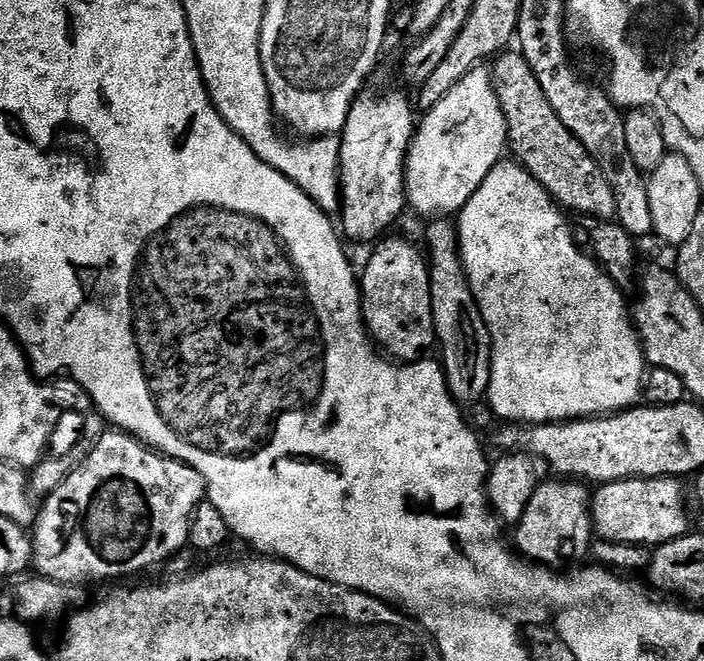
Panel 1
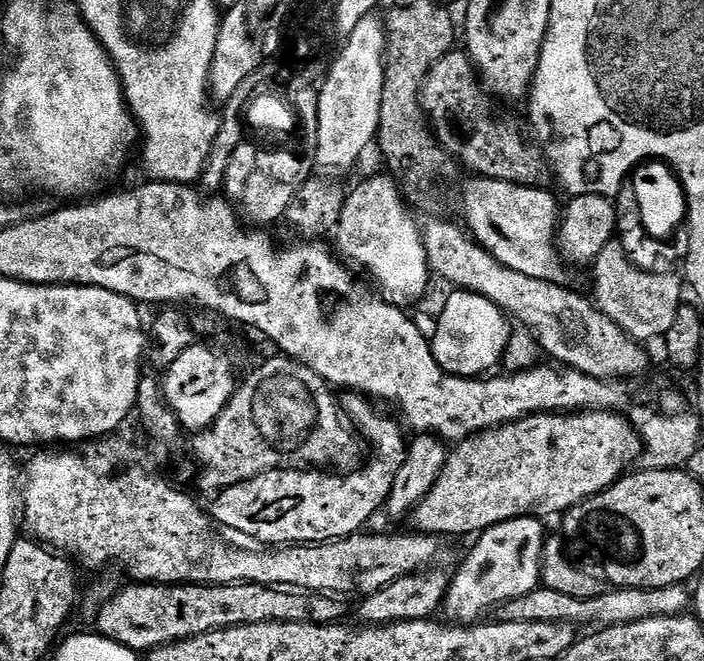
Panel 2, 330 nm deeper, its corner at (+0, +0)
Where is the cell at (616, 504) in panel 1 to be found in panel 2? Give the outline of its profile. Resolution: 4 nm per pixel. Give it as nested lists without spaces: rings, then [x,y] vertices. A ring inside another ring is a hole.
[[[519,516],[501,524],[490,526],[475,537],[476,545],[468,552],[468,557],[460,564],[456,576],[451,577],[448,585],[448,597],[442,605],[443,615],[448,615],[452,622],[459,622],[464,626],[471,626],[481,619],[484,611],[495,610],[501,604],[510,602],[514,598],[522,598],[522,594],[530,594],[535,588],[541,587],[540,567],[544,557],[545,521],[534,516]]]

